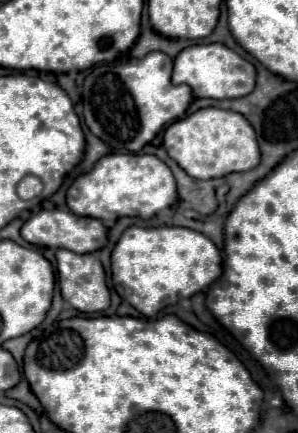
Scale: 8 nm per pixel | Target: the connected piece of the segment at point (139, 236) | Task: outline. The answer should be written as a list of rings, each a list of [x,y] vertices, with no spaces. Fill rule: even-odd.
[[[129,226],[121,234],[111,252],[111,280],[117,294],[147,318],[156,316],[159,311],[176,304],[182,298],[189,298],[208,288],[221,276],[221,268],[223,260],[217,246],[205,234],[179,226],[163,226],[163,228]]]

